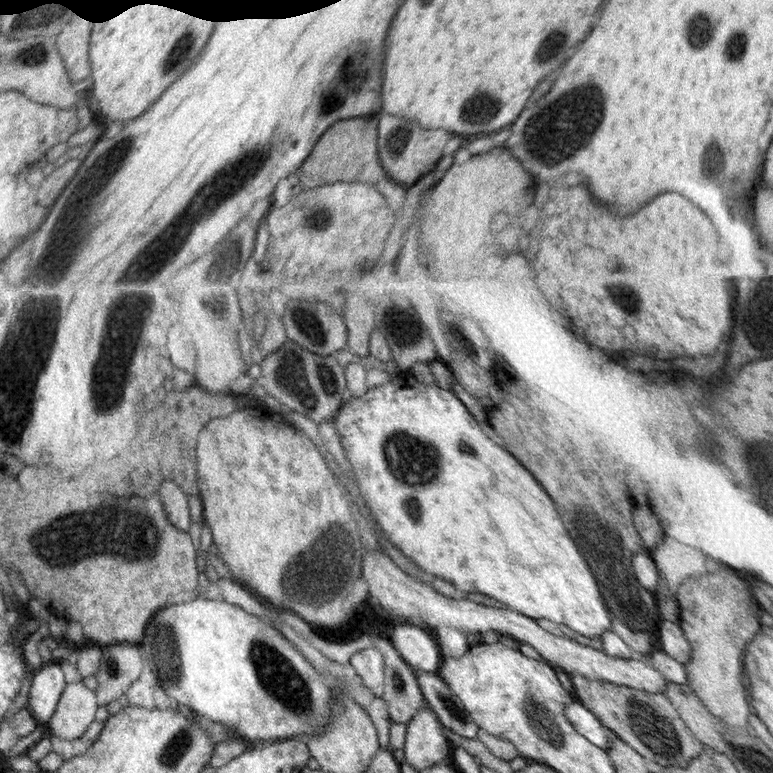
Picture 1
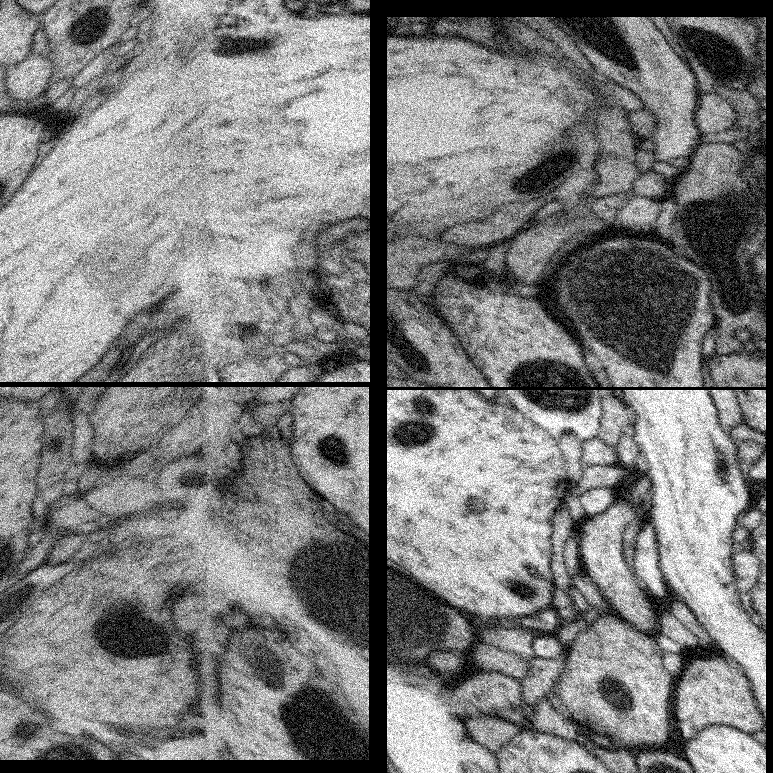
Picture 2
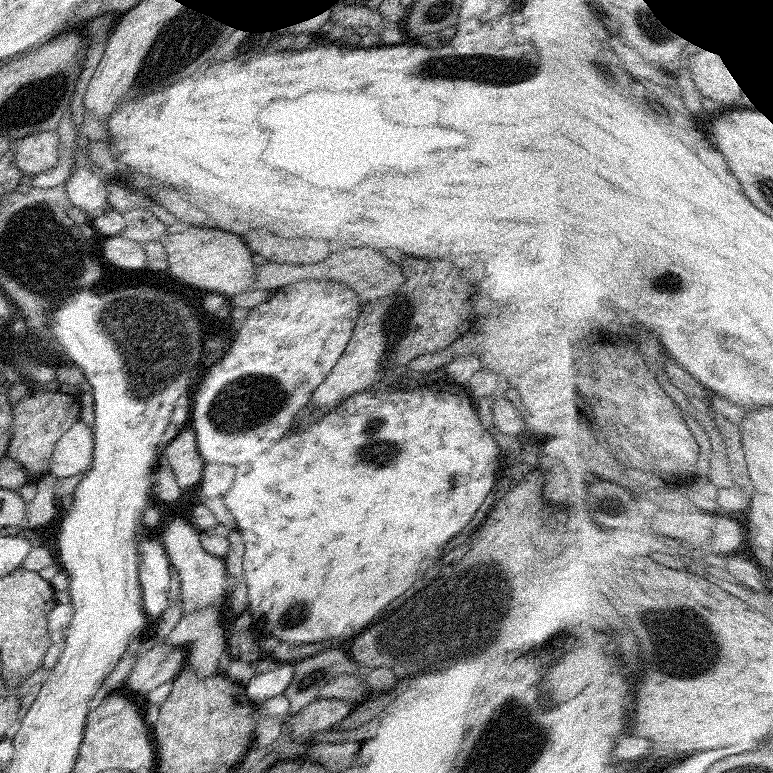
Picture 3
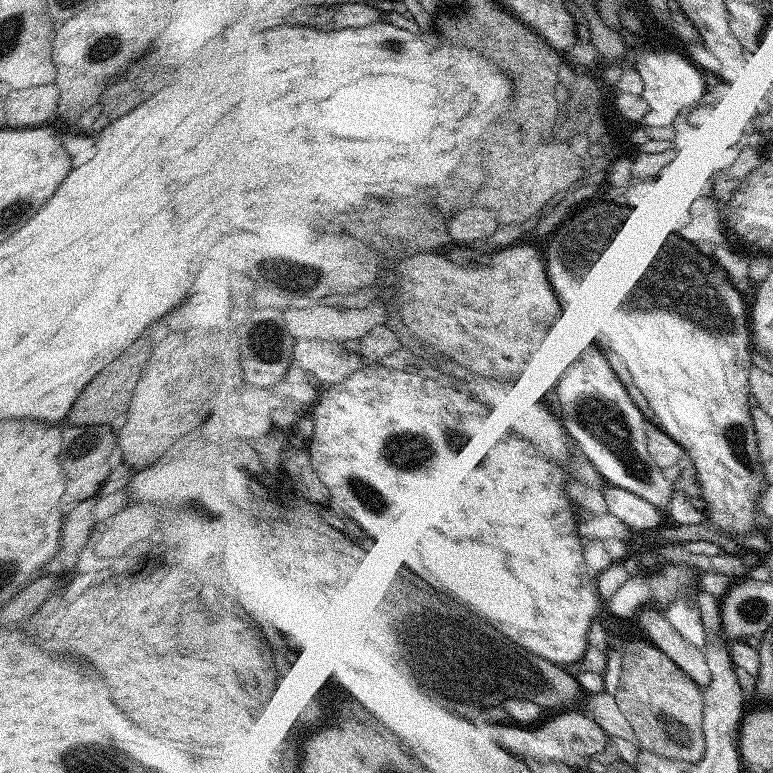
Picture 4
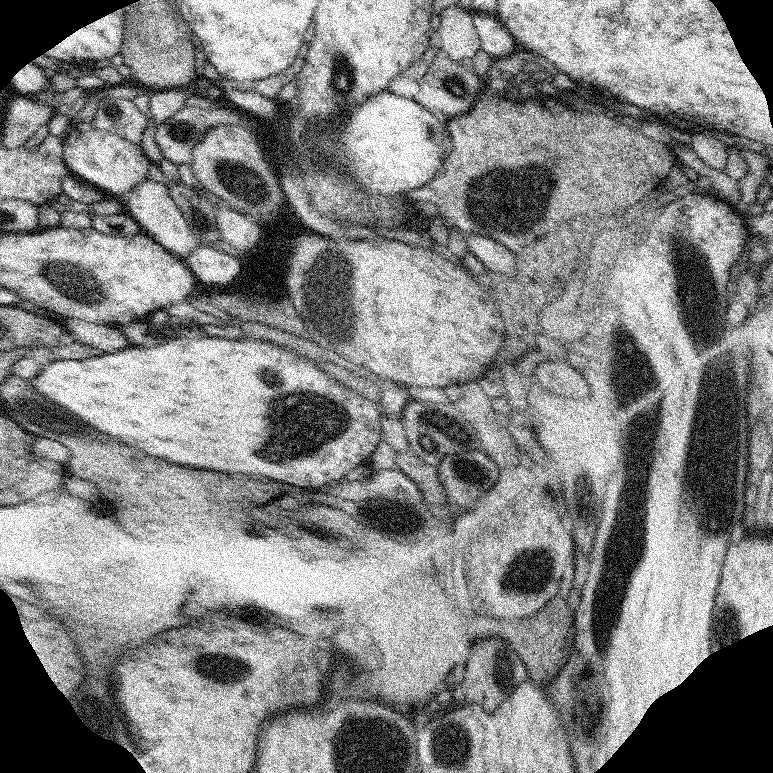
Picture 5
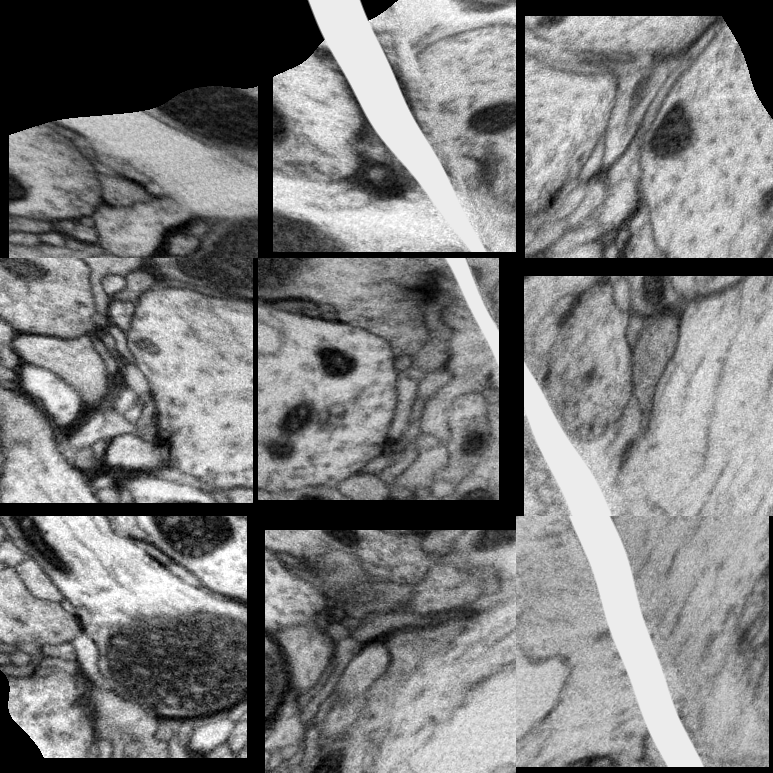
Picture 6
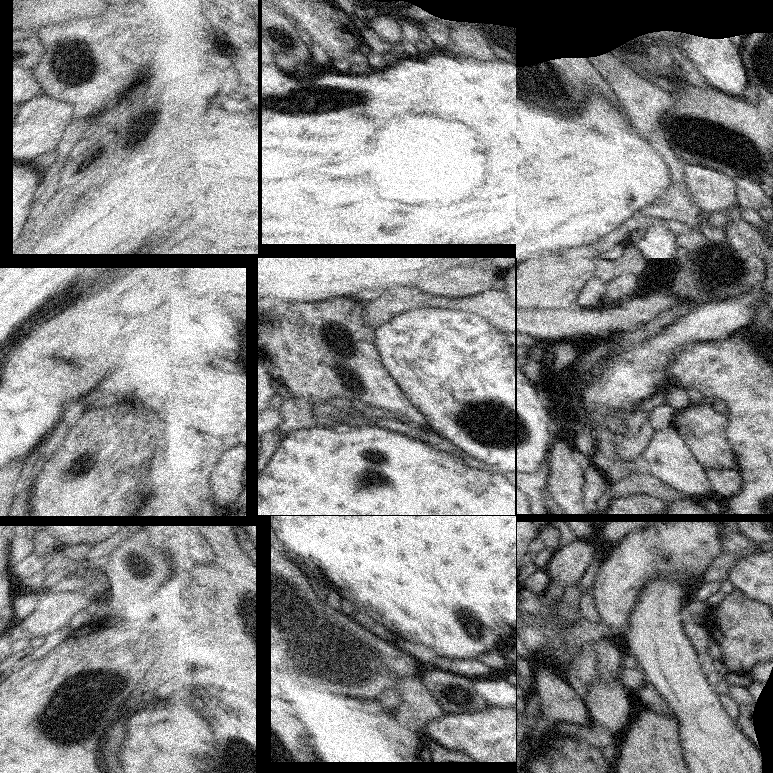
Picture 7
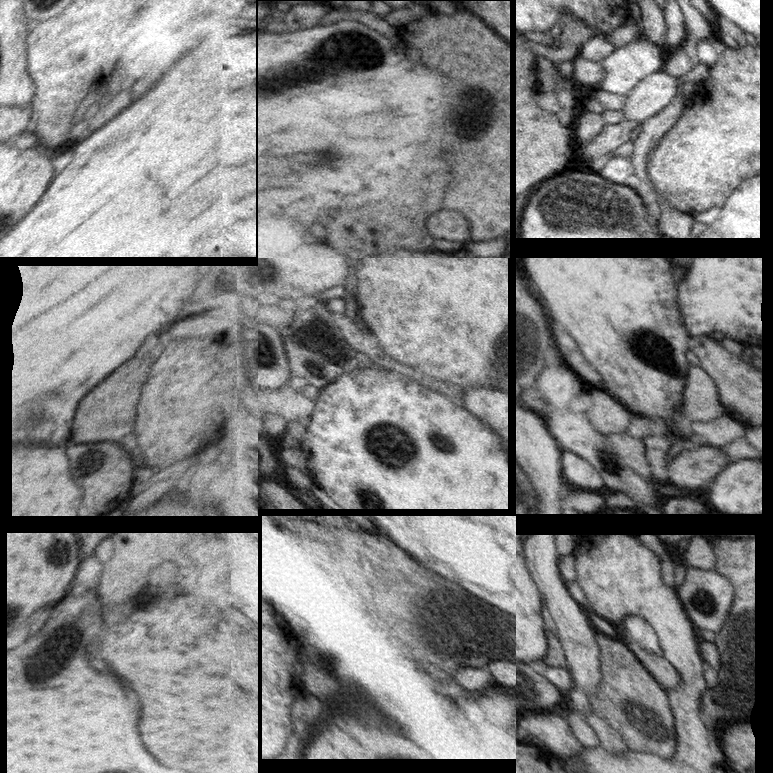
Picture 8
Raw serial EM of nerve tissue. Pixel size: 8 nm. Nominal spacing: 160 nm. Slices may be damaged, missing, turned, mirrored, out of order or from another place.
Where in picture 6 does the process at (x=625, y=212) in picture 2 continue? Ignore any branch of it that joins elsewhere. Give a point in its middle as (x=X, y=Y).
(x=210, y=734)

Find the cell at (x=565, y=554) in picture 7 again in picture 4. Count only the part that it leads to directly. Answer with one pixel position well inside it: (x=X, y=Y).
(x=655, y=622)

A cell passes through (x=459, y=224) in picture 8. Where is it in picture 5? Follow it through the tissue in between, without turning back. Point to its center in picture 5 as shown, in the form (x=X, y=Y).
(x=493, y=255)

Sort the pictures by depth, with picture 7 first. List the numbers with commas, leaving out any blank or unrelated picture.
7, 3, 2, 6, 4, 8, 1, 5

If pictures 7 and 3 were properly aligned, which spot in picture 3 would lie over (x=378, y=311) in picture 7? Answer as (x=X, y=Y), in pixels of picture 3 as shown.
(x=364, y=273)

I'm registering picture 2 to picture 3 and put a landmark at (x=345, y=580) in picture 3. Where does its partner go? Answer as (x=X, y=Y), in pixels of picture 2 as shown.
(x=456, y=549)

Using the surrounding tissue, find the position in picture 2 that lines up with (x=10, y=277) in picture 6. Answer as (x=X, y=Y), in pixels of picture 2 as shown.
(x=640, y=697)

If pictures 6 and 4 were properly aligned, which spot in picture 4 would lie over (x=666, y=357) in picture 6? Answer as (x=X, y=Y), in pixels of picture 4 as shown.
(x=106, y=376)

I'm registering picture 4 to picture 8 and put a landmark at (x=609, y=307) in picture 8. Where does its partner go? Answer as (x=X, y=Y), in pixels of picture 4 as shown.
(x=660, y=339)

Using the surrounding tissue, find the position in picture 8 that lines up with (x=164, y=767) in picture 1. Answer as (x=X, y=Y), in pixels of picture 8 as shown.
(x=691, y=188)

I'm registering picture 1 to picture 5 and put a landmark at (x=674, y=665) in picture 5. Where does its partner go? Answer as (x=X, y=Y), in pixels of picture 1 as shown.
(x=253, y=53)

